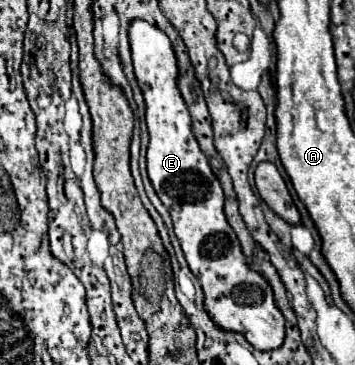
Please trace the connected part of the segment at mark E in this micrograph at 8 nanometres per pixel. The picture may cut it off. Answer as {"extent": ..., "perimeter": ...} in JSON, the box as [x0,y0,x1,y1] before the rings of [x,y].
{"extent":[129,19,285,349],"perimeter":[[[133,19],[133,23],[129,23],[129,45],[133,53],[135,77],[145,99],[145,121],[149,129],[147,173],[157,197],[171,213],[173,229],[189,269],[201,283],[205,311],[219,329],[243,335],[253,349],[277,349],[285,337],[285,319],[275,307],[269,283],[247,267],[239,241],[225,219],[223,189],[213,175],[207,157],[199,149],[199,143],[191,131],[189,111],[175,85],[177,59],[171,41],[151,23]]]}

